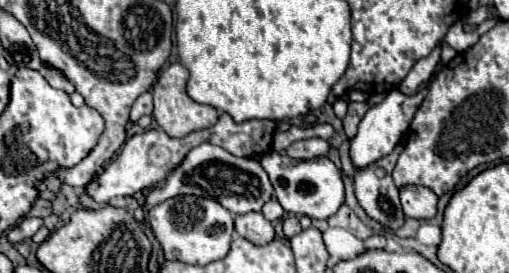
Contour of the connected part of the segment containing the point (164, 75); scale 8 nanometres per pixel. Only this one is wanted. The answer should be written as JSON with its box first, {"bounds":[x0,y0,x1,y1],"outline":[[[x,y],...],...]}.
{"bounds":[152,63,218,137],"outline":[[[170,63],[160,71],[158,81],[152,87],[154,93],[154,119],[170,137],[186,137],[192,131],[212,127],[218,121],[218,111],[210,105],[200,105],[192,101],[186,93],[188,71],[180,63]]]}

